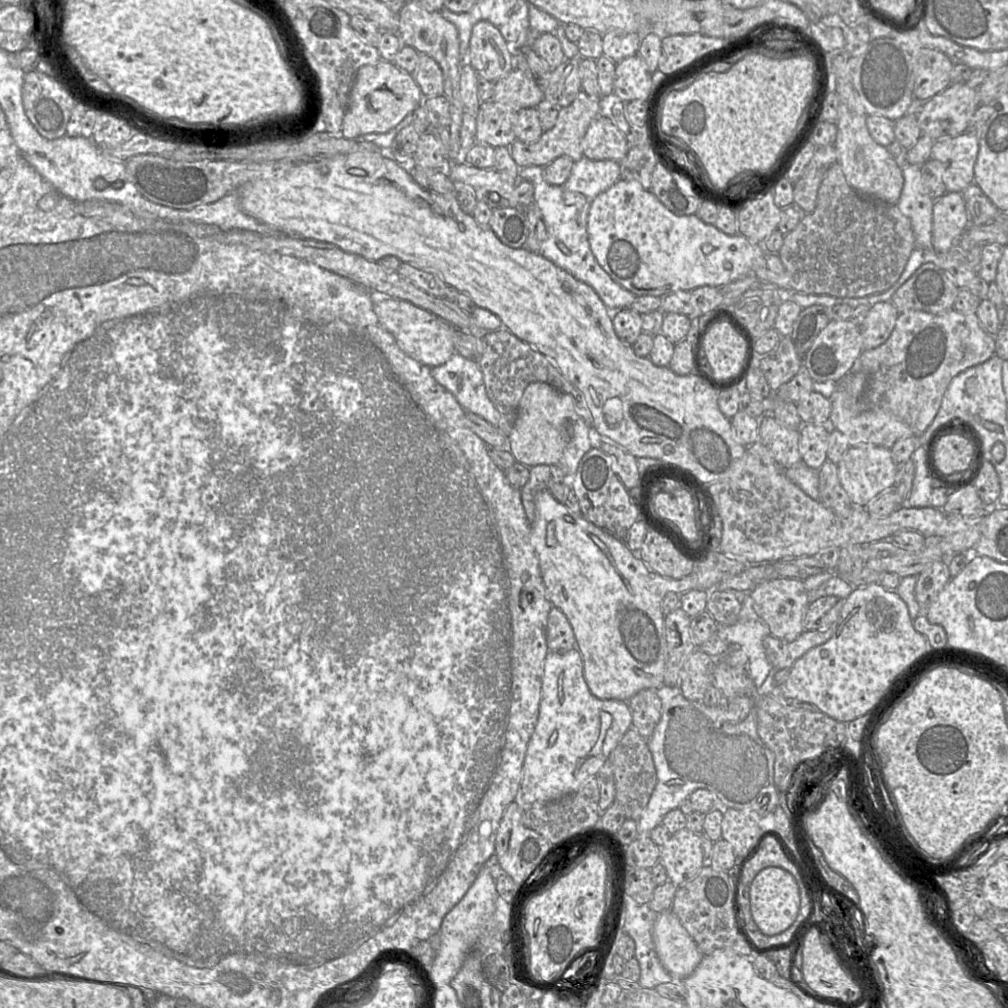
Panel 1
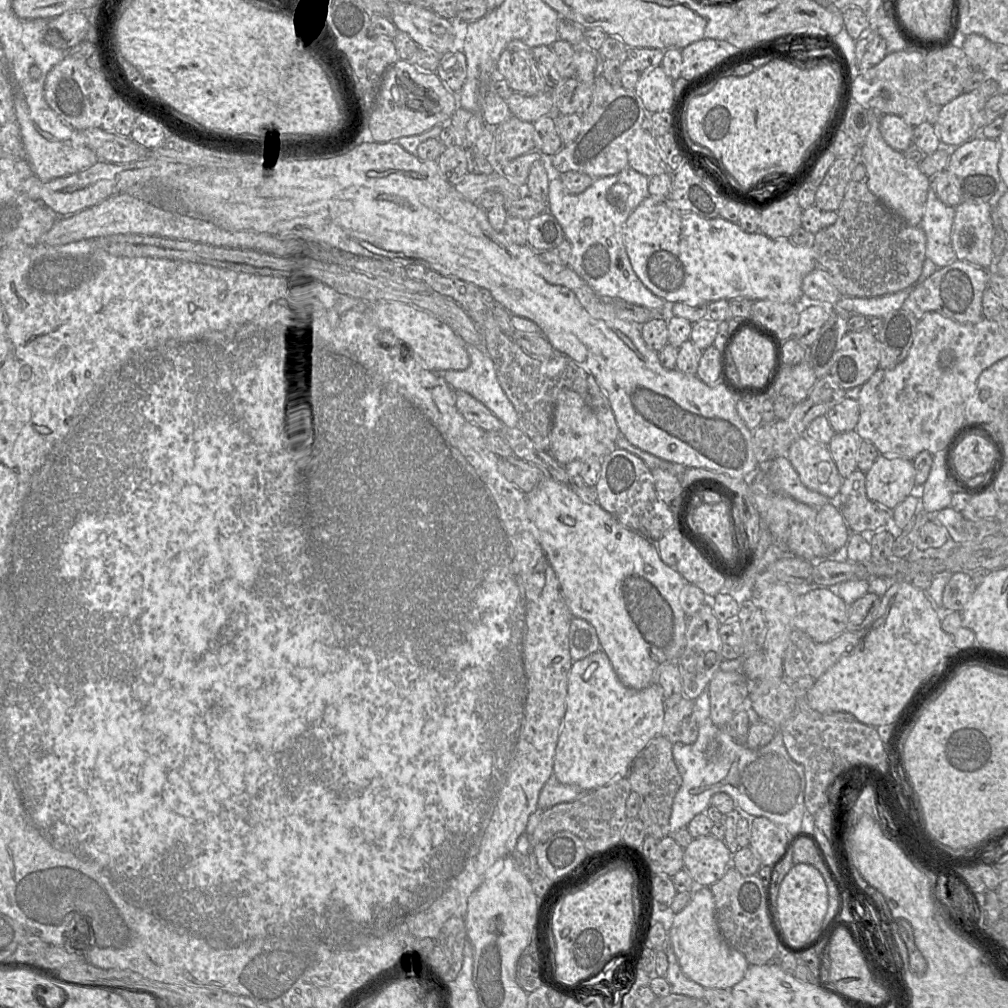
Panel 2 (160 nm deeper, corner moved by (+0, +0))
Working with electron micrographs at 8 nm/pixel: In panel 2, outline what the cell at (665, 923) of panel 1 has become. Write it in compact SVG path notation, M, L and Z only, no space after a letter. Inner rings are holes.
M710 887L696 892L688 905L676 913L670 929L670 944L684 974L705 988L732 989L745 976L750 964L721 936Z

